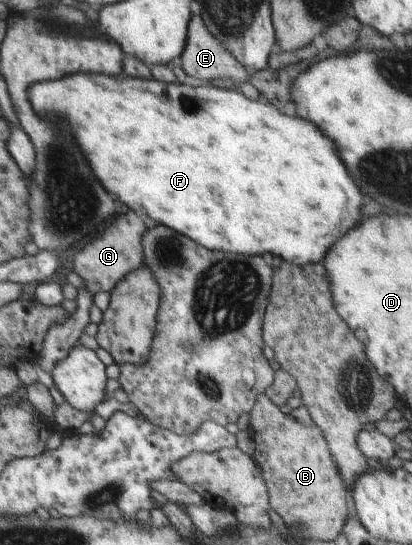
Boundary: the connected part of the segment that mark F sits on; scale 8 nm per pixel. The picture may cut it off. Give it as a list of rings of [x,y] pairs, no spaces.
[[[68,75],[68,79],[58,79],[56,83],[34,83],[27,95],[30,107],[34,113],[42,111],[46,113],[62,113],[66,117],[66,123],[80,147],[84,147],[84,155],[88,155],[88,163],[92,163],[92,171],[96,171],[96,179],[116,195],[126,207],[134,211],[144,211],[150,219],[164,223],[166,227],[172,227],[174,231],[180,231],[182,235],[188,235],[190,239],[196,239],[202,247],[208,247],[210,251],[230,251],[240,255],[260,255],[260,253],[272,253],[276,257],[282,257],[288,263],[306,265],[306,263],[318,263],[322,261],[326,249],[344,235],[358,219],[360,219],[360,201],[362,195],[348,177],[342,161],[336,157],[336,147],[330,139],[326,139],[312,123],[304,121],[298,116],[288,116],[280,113],[274,106],[260,98],[257,101],[247,99],[240,90],[228,89],[228,87],[214,87],[204,85],[190,87],[177,83],[158,83],[158,81],[144,81],[144,79],[112,79],[102,75]]]

